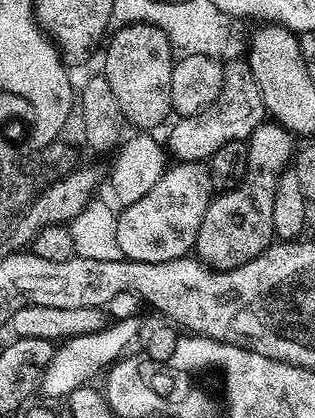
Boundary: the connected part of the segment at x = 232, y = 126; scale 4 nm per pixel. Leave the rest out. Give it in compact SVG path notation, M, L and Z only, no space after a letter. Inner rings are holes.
M246 61L227 62L223 71L223 87L221 96L209 104L199 114L188 118L176 117L170 123L171 131L165 137L165 146L170 157L176 163L202 162L206 163L226 142L247 142L251 133L265 121L267 109L259 91L259 85L251 74L251 67Z

